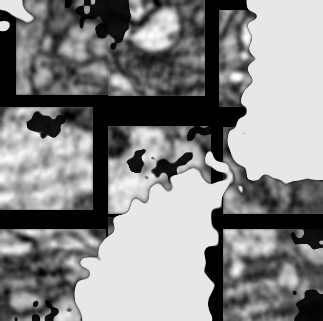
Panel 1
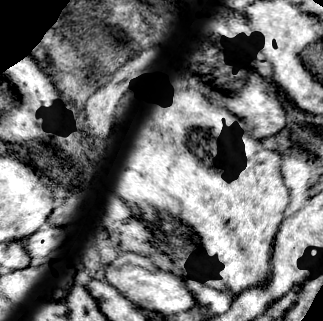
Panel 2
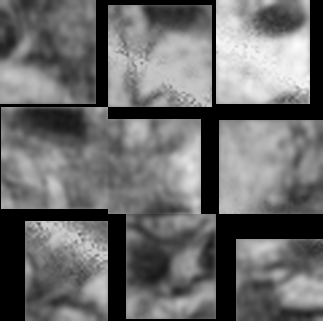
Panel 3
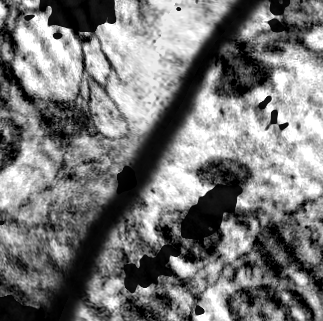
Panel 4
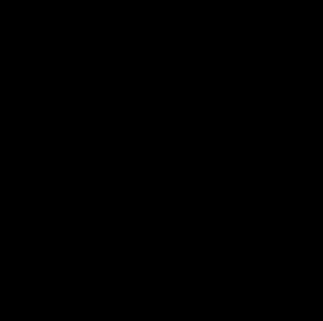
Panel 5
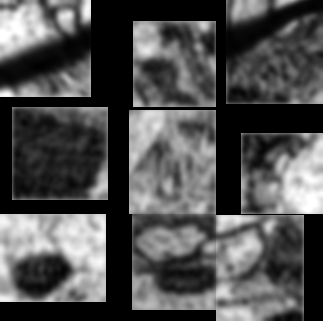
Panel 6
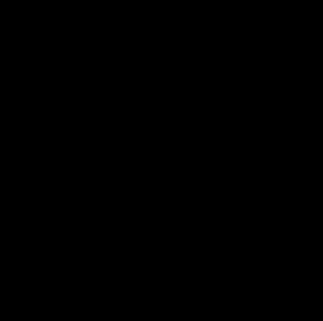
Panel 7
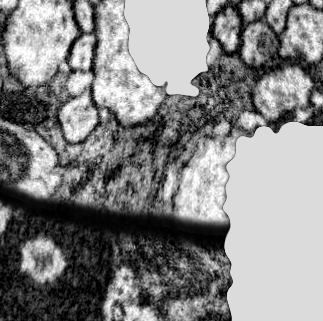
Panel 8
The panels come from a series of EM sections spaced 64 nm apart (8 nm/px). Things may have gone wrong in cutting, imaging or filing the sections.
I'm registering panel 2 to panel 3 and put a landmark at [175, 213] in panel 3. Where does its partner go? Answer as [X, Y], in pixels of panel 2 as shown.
[50, 152]

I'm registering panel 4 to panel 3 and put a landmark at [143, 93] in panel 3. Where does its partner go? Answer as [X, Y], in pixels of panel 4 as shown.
[94, 43]

